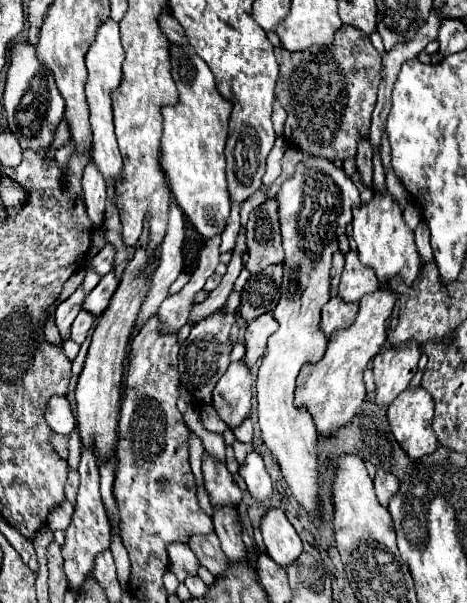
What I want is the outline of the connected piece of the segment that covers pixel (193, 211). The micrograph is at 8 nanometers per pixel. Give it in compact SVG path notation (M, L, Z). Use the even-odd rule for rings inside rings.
M171 44L171 64L173 80L179 90L179 102L177 106L165 106L161 110L161 168L175 202L187 214L197 232L204 239L209 239L225 230L231 210L225 178L225 144L233 104L217 92L209 66L193 52L191 46L177 48Z

